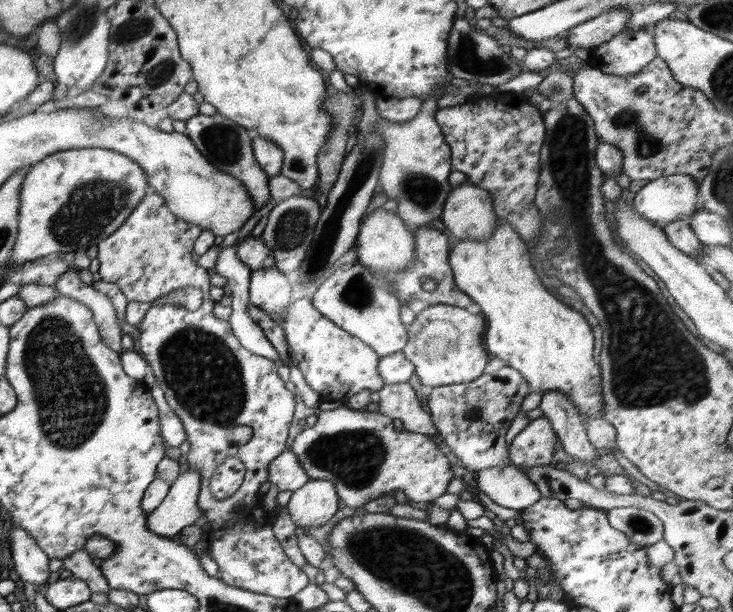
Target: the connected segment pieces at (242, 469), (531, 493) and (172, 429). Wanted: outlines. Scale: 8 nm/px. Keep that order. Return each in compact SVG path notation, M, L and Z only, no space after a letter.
M230 455L226 457L212 473L209 481L209 489L212 496L218 500L232 498L238 493L239 487L245 478L246 467L244 463Z
M494 466L477 474L478 488L498 506L522 512L540 500L538 486L515 466Z
M154 384L150 388L150 392L157 404L160 434L165 444L172 447L172 451L177 452L182 442L186 442L186 431L184 430L182 421L170 408L160 387Z

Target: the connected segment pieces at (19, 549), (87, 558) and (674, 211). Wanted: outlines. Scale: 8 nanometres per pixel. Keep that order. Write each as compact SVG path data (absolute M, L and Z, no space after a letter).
M12 526L10 548L14 567L23 582L44 584L48 580L50 558L24 528Z
M86 549L78 550L62 559L63 566L72 576L85 580L93 593L108 594L111 589L100 567L92 563L93 558Z
M685 174L662 176L656 180L650 180L648 184L634 194L633 210L660 229L680 220L690 224L690 219L700 208L697 206L696 198L698 188L696 179Z

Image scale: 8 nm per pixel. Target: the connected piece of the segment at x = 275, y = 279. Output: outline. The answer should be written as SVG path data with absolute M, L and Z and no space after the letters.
M277 269L252 271L249 283L249 302L264 310L274 321L287 310L292 296L291 287L284 273Z

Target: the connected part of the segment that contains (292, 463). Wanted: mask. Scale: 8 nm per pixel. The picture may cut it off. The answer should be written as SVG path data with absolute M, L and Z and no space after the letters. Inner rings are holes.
M290 449L282 451L268 466L268 481L279 490L294 492L309 482L308 474L302 468L298 456Z

